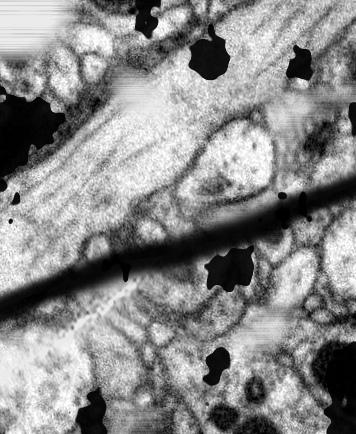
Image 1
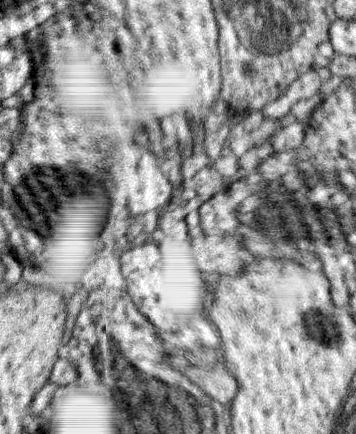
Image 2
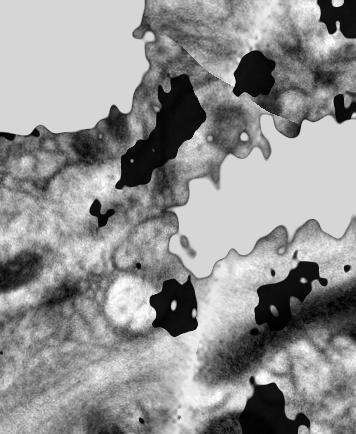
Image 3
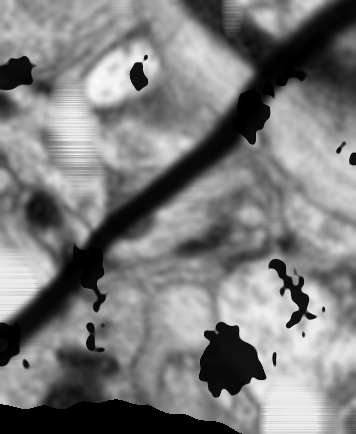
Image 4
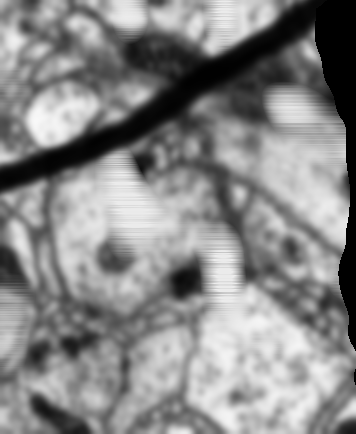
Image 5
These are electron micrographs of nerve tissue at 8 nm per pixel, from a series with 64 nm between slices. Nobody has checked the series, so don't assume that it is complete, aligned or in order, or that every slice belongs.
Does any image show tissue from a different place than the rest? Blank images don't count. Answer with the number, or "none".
2

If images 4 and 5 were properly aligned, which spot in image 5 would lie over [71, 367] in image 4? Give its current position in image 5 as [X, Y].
[44, 414]

